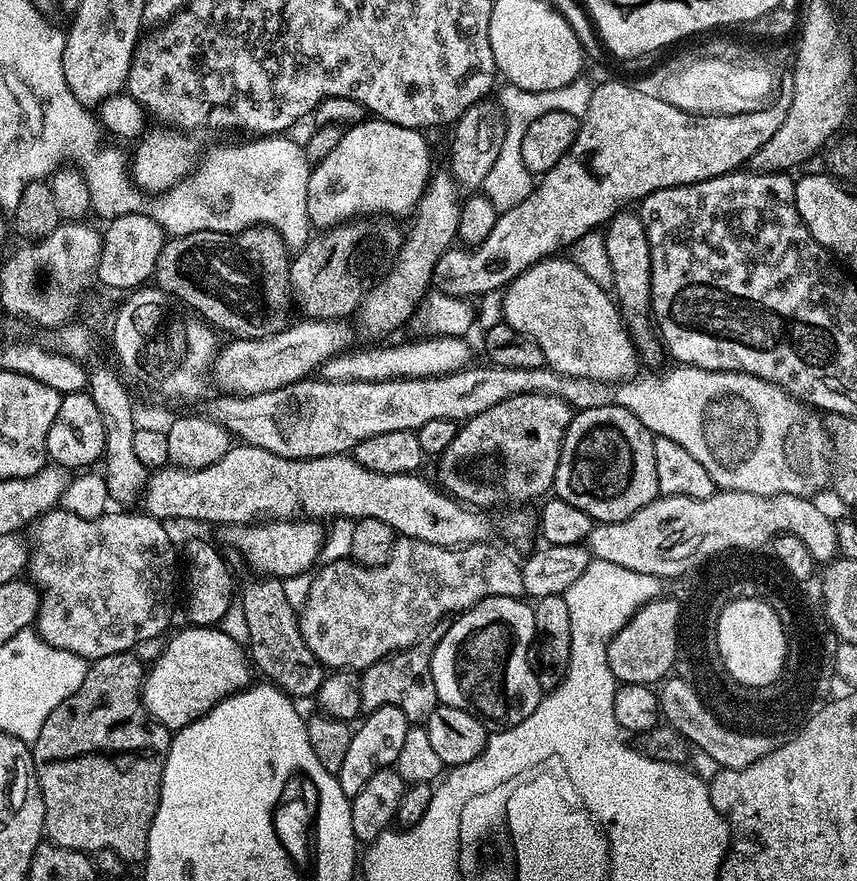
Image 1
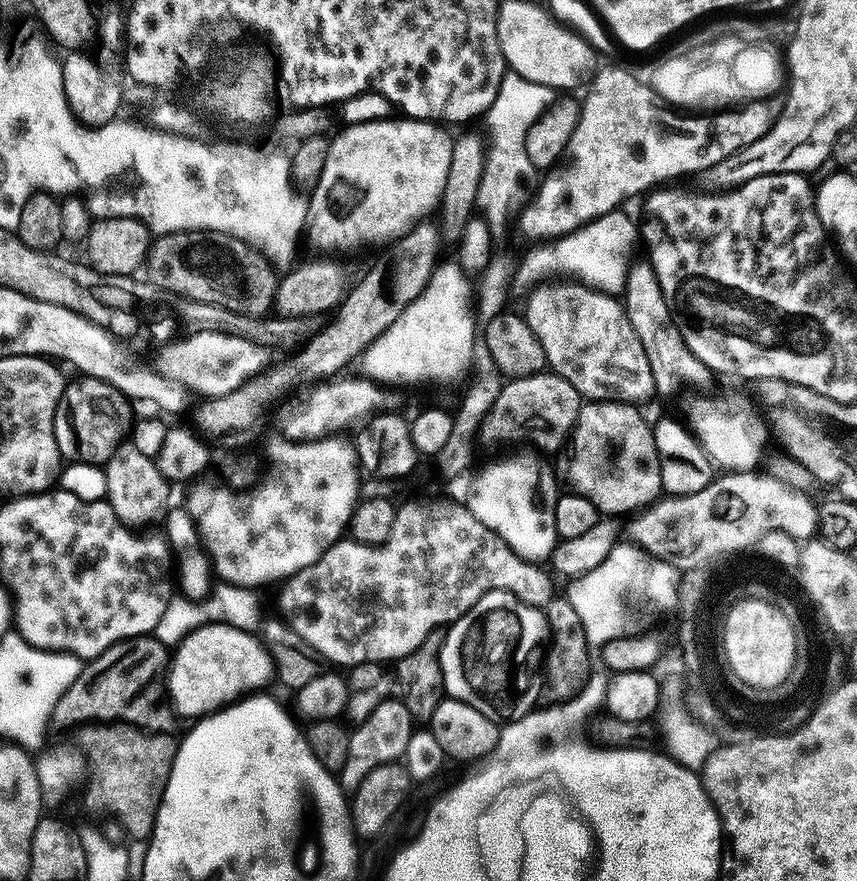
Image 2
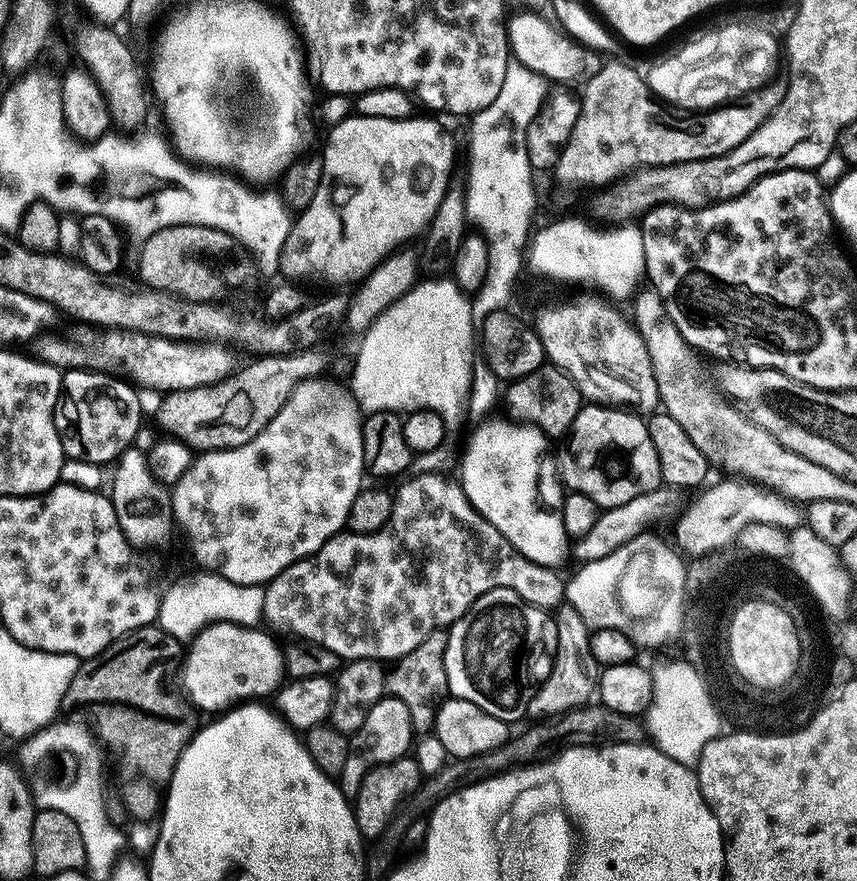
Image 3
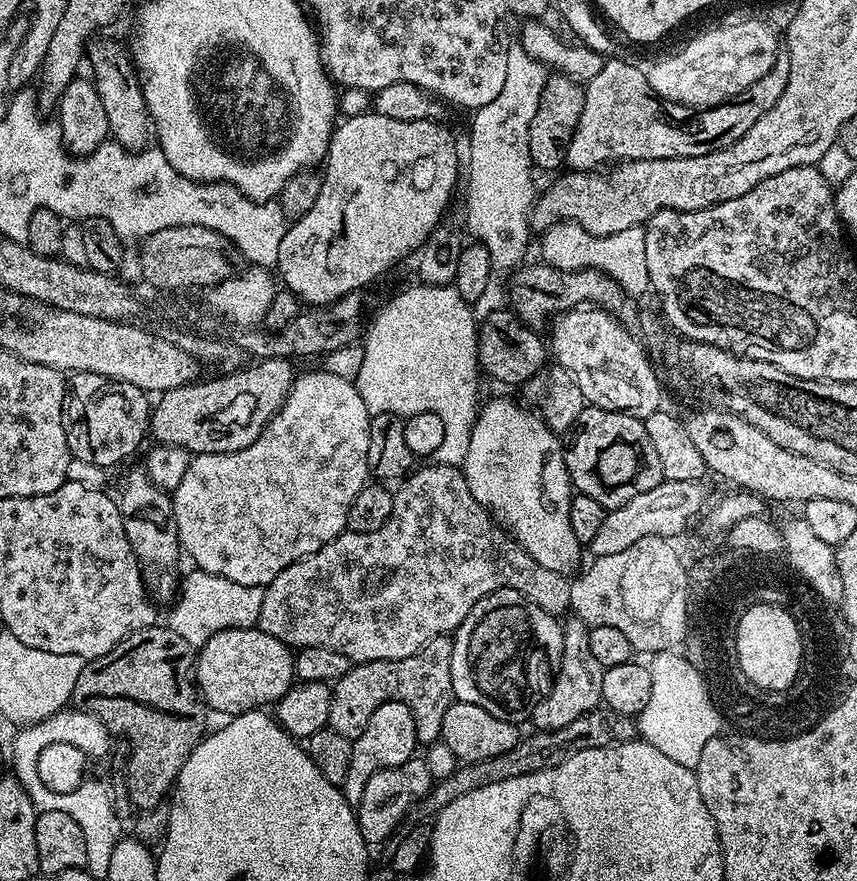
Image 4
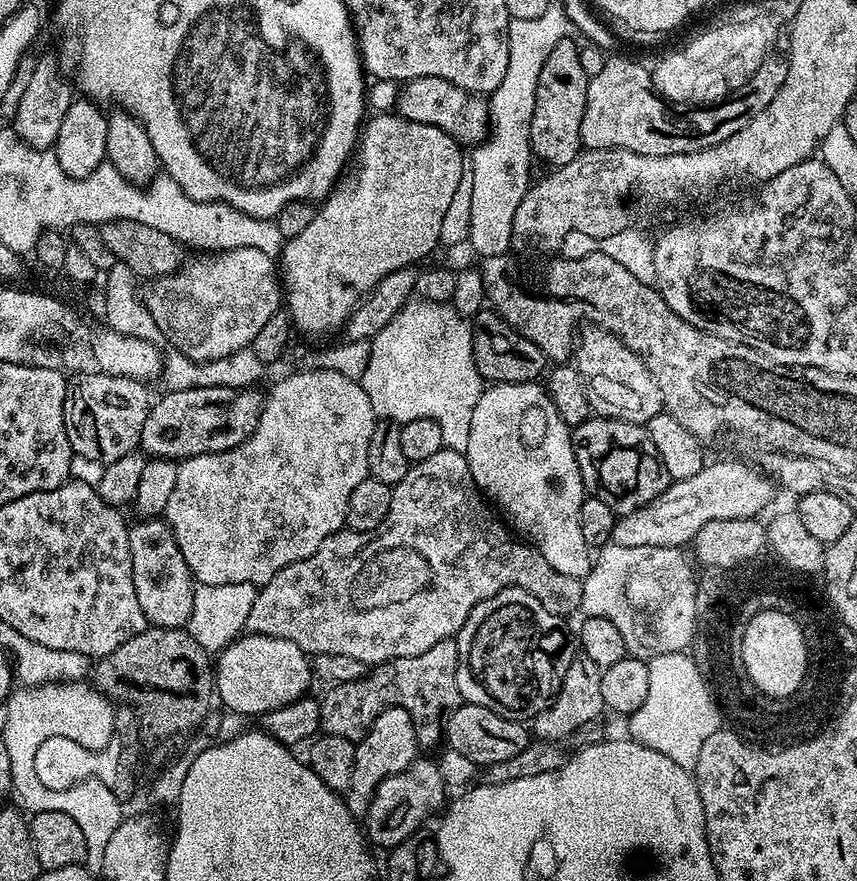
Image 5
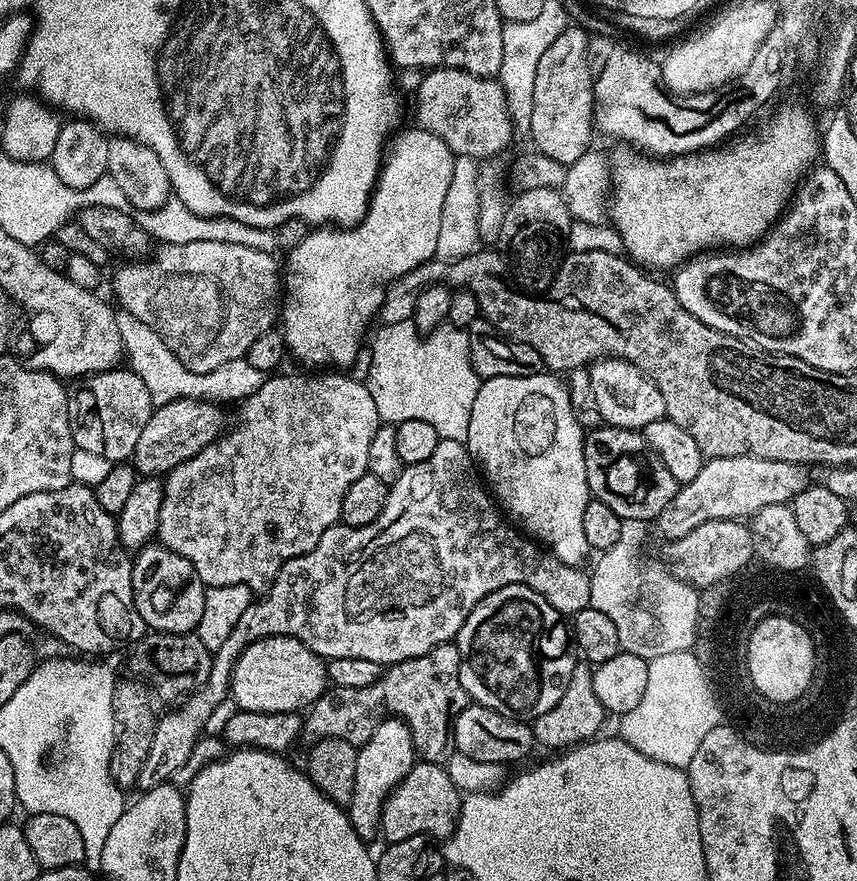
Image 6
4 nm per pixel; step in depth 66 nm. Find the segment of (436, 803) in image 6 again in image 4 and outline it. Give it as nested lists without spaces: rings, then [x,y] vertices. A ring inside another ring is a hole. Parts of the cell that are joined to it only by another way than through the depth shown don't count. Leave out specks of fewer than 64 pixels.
[[[413,758],[402,762],[402,766],[378,770],[366,782],[366,790],[362,793],[362,802],[355,805],[356,821],[365,844],[375,846],[392,836],[392,831],[400,824],[403,816],[411,813],[415,804],[423,798],[433,786],[432,775],[423,758]]]

